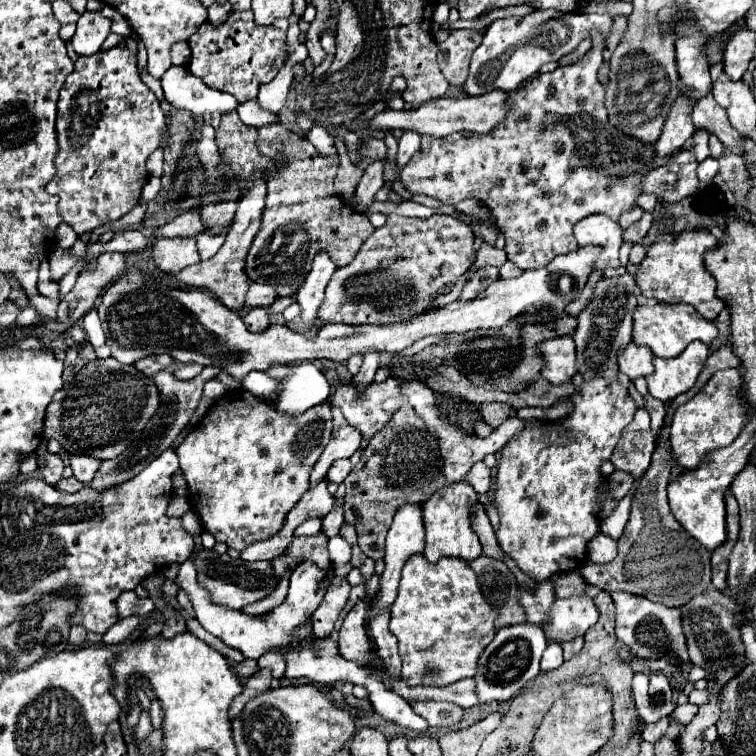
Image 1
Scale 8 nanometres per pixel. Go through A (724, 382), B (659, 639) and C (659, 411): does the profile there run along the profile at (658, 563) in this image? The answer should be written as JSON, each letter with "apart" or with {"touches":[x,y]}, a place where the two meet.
{"A":{"touches":[668,432]},"B":{"touches":[646,598]},"C":{"touches":[664,423]}}

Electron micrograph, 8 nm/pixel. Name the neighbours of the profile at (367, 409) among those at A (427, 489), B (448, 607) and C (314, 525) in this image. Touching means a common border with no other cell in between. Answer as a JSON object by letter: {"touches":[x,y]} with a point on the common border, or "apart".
{"A":{"touches":[384,426]},"B":"apart","C":"apart"}

